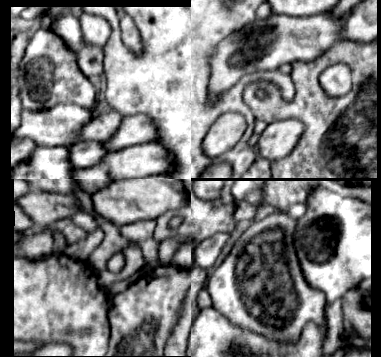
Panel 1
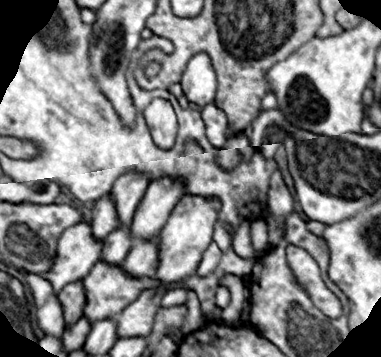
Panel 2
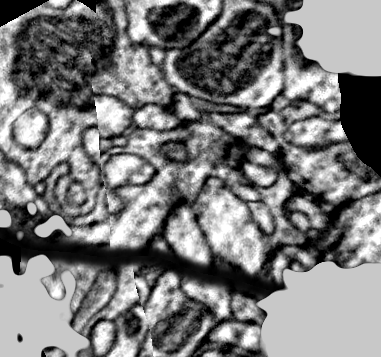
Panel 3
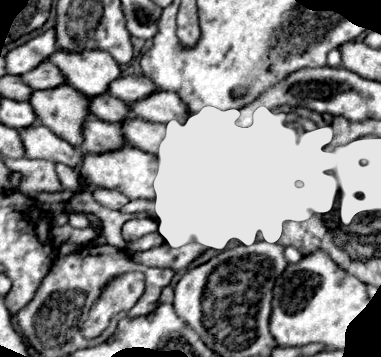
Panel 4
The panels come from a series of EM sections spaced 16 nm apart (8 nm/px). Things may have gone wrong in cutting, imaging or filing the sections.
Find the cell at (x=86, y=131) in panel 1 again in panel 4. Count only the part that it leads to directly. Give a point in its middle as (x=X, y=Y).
(x=128, y=90)

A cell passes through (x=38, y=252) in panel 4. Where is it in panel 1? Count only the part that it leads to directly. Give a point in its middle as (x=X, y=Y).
(x=54, y=301)

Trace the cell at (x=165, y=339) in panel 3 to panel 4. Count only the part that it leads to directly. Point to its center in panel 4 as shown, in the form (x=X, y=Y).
(x=90, y=16)

